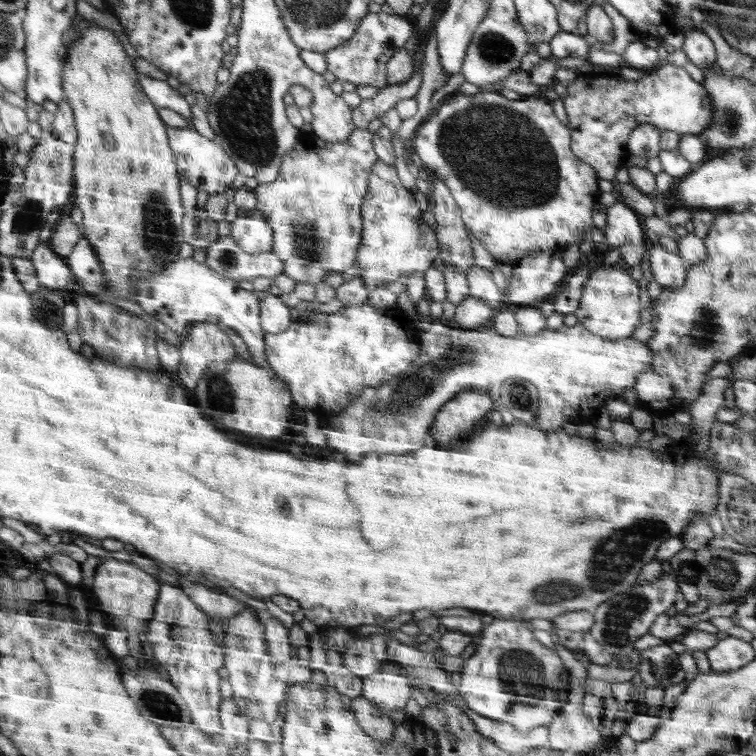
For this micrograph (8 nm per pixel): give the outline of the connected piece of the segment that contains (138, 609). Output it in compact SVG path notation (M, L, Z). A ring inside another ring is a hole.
M103 559L101 562L94 578L94 592L98 596L98 602L102 604L102 610L114 616L134 614L140 620L152 620L159 600L161 584L130 562L114 559Z

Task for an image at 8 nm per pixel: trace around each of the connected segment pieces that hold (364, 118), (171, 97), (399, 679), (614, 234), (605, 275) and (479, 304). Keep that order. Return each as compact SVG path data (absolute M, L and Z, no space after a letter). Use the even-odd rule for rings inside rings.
M414 73L407 81L395 85L388 84L385 89L379 89L379 93L372 98L361 100L361 103L351 110L354 126L366 129L372 120L380 118L398 101L414 97L420 84L422 84L422 73Z
M141 76L141 86L144 87L145 94L158 105L158 108L170 108L178 114L184 115L189 124L188 127L195 128L191 123L190 105L184 99L180 90L175 90L166 81L157 80L148 76Z
M398 665L397 670L384 670L372 678L363 678L363 696L386 713L404 709L410 698L410 682Z
M617 198L607 207L605 242L609 246L621 247L624 244L644 245L644 231L638 219L639 213Z
M616 264L591 271L581 292L579 307L573 312L577 323L592 334L601 338L618 340L632 336L636 326L640 326L640 302L638 302L638 284L628 276L626 270L616 268Z
M466 297L456 305L454 320L462 329L480 329L490 326L496 310L481 298Z

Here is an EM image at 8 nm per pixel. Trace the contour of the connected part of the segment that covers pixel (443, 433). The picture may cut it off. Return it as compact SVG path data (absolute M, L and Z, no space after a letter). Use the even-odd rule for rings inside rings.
M468 391L458 394L452 401L446 402L436 416L435 421L429 431L429 440L436 440L442 448L452 448L453 446L442 446L442 442L456 442L462 440L460 436L472 428L476 428L476 422L482 422L482 418L486 414L490 414L490 410L498 409L497 403L492 402L492 396L482 391Z

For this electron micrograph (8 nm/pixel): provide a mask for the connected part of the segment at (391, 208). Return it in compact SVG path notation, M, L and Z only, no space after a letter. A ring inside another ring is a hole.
M378 158L377 164L368 179L368 194L364 196L361 204L362 217L362 242L356 253L359 277L367 286L378 286L397 281L400 276L413 276L414 273L422 273L432 266L432 260L438 256L439 244L436 244L436 227L429 226L428 222L422 220L422 209L417 205L415 196L410 190L406 190L400 180L396 168L390 165L390 176L384 172L378 172L377 166L381 165Z

